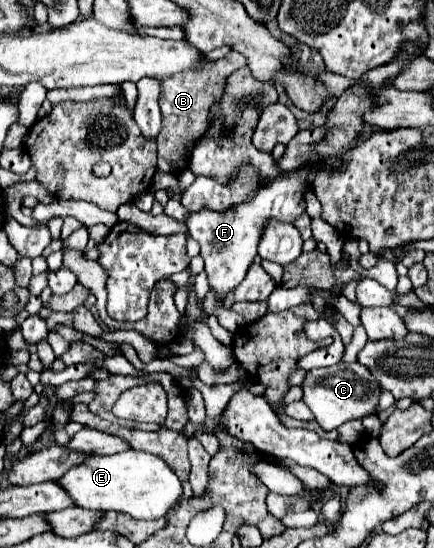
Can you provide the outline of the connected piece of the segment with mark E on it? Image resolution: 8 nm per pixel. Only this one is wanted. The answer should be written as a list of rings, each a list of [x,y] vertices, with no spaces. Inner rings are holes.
[[[135,449],[117,453],[117,455],[107,455],[107,457],[89,457],[85,463],[73,467],[73,471],[63,475],[59,479],[59,483],[65,487],[65,491],[69,491],[69,495],[73,495],[77,507],[99,509],[99,511],[121,511],[135,519],[165,517],[183,499],[183,487],[181,487],[179,477],[175,475],[175,471],[161,457],[155,457],[145,451],[135,451]]]

